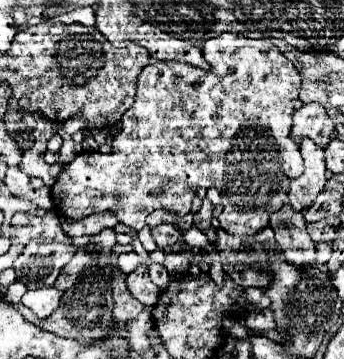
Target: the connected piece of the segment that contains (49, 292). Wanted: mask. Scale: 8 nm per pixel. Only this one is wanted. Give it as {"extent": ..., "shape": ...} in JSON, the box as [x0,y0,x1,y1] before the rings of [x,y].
{"extent":[21,287,63,319],"shape":[[[41,287],[38,289],[28,290],[21,299],[21,303],[25,307],[29,307],[39,319],[49,317],[57,307],[59,307],[59,299],[61,299],[63,291],[59,291],[57,287]]]}

